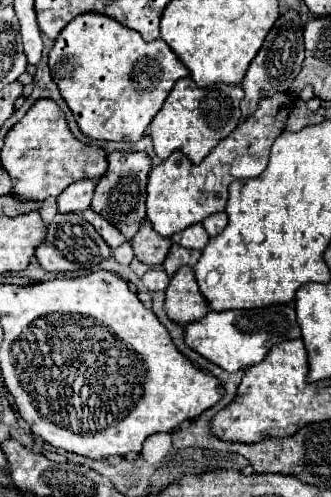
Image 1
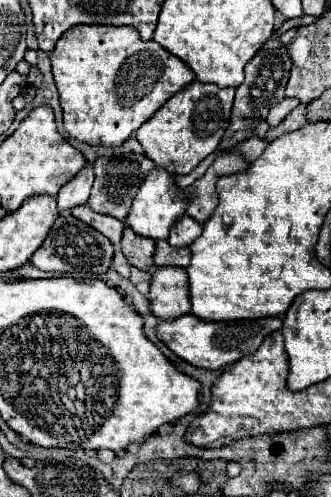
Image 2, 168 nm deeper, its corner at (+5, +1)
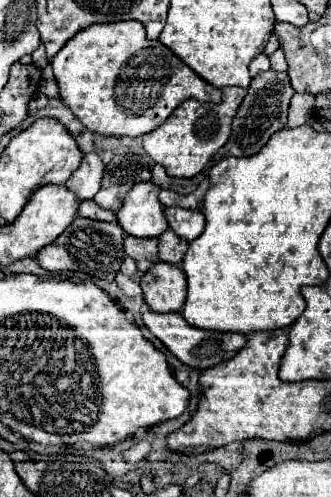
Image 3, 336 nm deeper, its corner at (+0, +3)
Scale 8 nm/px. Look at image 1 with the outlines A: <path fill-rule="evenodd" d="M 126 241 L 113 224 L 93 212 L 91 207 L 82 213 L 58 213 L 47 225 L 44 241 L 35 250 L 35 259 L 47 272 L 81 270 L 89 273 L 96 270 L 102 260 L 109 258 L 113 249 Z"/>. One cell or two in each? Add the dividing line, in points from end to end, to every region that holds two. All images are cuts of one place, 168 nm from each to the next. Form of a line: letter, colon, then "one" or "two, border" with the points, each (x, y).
A: two, border (82, 213), (81, 215), (111, 250)

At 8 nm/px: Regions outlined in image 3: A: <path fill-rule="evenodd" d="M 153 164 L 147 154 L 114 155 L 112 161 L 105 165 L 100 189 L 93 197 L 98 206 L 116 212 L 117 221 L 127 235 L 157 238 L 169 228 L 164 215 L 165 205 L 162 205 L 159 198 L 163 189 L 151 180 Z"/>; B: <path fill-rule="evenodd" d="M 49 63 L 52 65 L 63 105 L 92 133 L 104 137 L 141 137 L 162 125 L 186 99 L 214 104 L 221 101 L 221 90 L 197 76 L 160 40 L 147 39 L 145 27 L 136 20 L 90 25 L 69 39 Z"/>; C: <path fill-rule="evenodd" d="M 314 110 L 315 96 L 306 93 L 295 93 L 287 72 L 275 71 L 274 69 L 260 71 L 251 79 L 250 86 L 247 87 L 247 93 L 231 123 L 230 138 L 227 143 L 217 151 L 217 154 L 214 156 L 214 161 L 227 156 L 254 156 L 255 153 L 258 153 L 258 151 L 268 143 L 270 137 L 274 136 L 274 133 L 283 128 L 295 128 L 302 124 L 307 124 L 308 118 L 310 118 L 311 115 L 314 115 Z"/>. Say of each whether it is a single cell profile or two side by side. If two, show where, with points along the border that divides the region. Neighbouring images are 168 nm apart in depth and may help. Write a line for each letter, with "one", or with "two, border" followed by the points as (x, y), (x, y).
A: two, border (150, 180), (138, 182), (125, 195), (116, 211)
B: one
C: two, border (295, 93), (288, 103), (285, 127)

